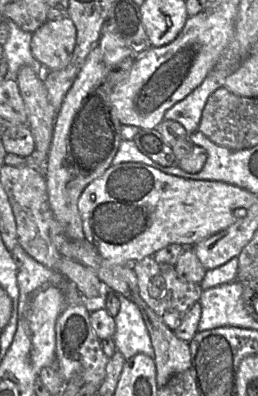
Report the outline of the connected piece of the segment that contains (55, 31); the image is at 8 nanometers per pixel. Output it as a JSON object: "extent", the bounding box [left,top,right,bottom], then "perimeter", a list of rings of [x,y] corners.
{"extent":[31,17,76,71],"perimeter":[[[69,17],[47,20],[32,32],[31,53],[48,71],[60,70],[72,57],[76,34],[76,27]]]}

